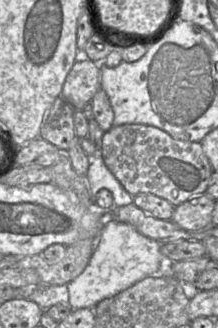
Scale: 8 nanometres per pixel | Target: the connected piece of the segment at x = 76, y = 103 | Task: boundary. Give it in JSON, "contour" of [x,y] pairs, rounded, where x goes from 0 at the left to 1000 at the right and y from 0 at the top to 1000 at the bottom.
{"contour":[[[344,189],[298,241],[280,296],[344,335],[376,335],[459,268],[459,192]]]}

